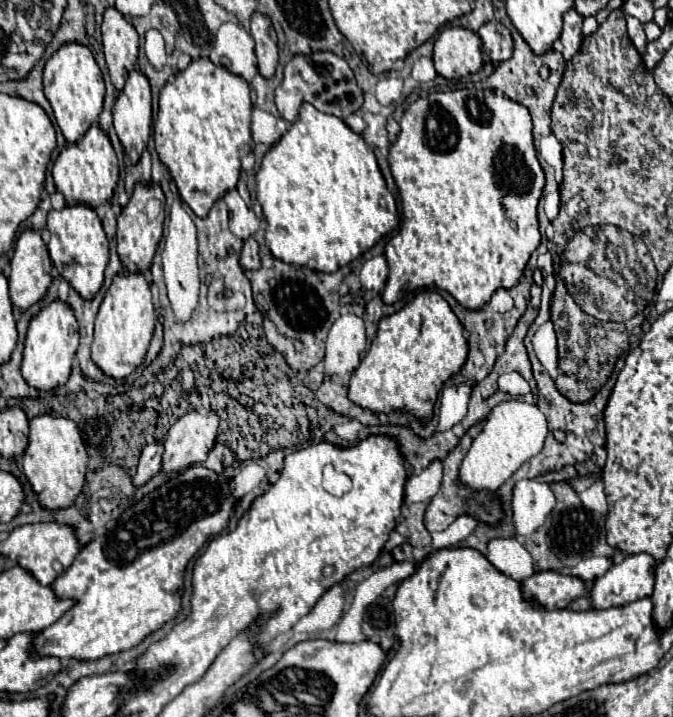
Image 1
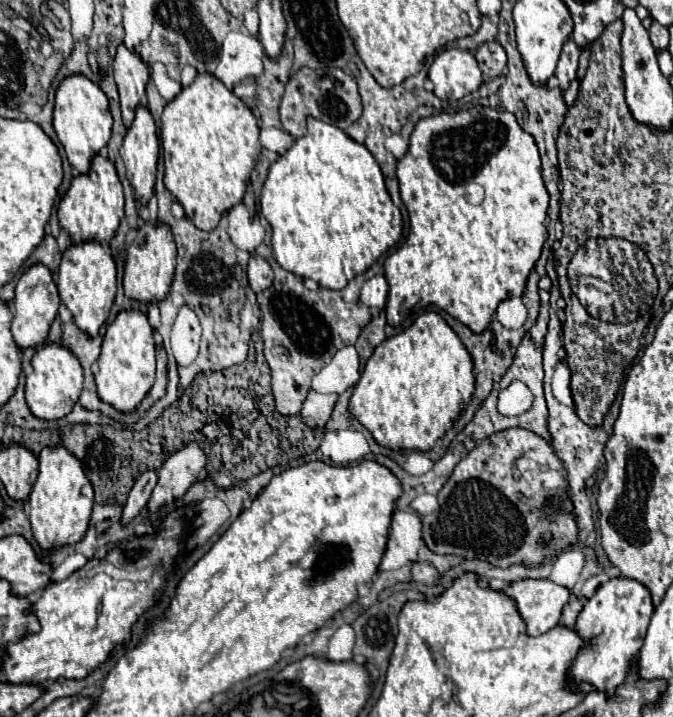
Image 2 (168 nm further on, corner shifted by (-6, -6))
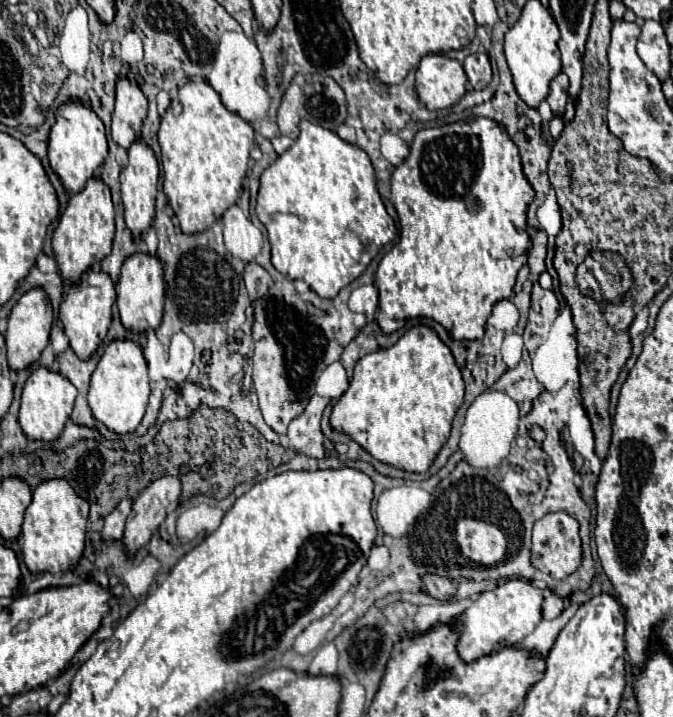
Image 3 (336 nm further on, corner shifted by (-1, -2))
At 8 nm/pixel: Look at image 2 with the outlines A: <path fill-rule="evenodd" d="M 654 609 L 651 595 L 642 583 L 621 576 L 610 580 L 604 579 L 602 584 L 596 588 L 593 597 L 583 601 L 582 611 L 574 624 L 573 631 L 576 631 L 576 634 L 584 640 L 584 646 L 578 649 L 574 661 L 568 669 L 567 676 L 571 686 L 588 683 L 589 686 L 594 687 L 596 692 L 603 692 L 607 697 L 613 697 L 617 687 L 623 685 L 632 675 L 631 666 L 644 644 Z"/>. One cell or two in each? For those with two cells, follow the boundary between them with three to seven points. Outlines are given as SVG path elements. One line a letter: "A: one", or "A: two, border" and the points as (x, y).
A: one

